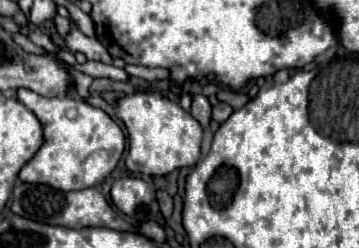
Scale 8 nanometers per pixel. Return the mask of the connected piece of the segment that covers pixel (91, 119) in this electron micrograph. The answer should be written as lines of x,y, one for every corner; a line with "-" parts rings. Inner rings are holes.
18,89
16,99
38,117
44,129
44,143
20,169
20,181
48,185
58,191
74,191
94,187
114,171
126,139
122,129
104,111
74,97
48,99
30,89

